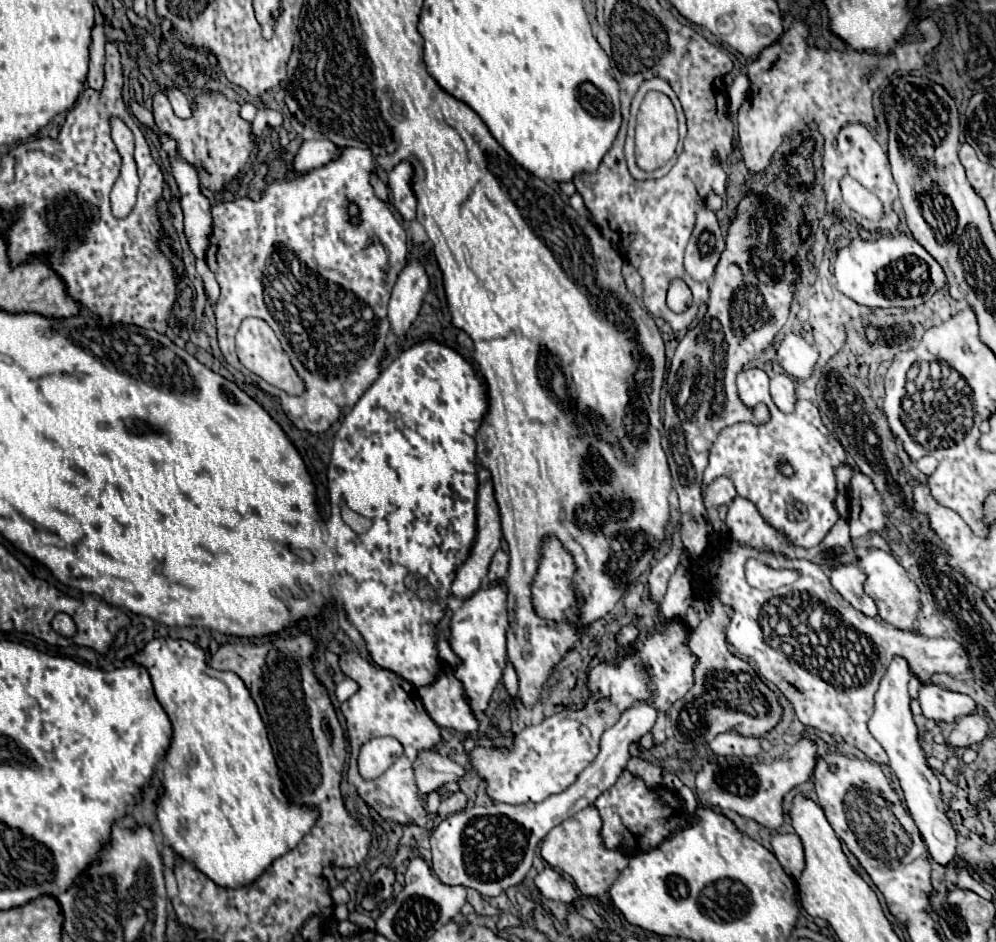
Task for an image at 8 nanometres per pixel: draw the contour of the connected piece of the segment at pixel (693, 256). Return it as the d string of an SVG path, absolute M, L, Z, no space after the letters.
M709 208L697 214L697 224L685 250L685 270L693 280L711 280L725 250L719 222Z

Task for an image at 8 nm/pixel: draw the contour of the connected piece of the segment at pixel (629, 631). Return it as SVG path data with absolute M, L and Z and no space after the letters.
M625 626L621 632L619 632L619 644L623 648L629 648L633 642L637 640L637 630L633 626Z

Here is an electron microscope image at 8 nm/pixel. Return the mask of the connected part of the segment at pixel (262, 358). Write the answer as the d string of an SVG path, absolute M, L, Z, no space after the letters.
M245 318L241 322L241 328L237 332L237 356L247 370L257 374L259 378L269 382L271 386L275 386L291 396L301 396L305 392L305 382L295 372L295 368L293 368L287 352L283 350L279 338L271 330L271 326L267 322L263 322L261 318Z

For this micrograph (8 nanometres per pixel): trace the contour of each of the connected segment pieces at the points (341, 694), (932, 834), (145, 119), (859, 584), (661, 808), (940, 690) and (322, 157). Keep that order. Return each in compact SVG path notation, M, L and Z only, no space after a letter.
M345 678L345 680L337 686L335 694L337 694L339 702L345 702L345 700L347 700L347 698L351 698L357 690L359 690L359 684L357 684L355 680L351 680L351 678Z
M895 656L881 678L879 690L875 694L875 714L869 720L869 730L875 736L875 740L885 748L889 756L889 766L897 774L903 794L905 794L905 804L921 832L923 842L927 844L929 854L933 856L935 862L947 866L953 856L955 856L955 840L957 834L945 816L945 804L941 800L941 790L939 790L939 780L931 772L931 768L925 762L925 754L917 742L917 726L913 722L913 714L909 708L909 694L907 694L907 682L911 678L909 664L905 658Z
M131 100L129 102L129 108L131 108L131 112L135 114L135 118L141 122L141 124L145 124L145 126L149 126L149 128L153 128L155 130L155 122L153 122L153 114L147 110L147 108L143 108L143 106L139 106L135 100Z
M855 564L833 566L829 572L831 586L859 612L867 616L877 616L875 602L863 592L863 572Z
M623 770L619 780L609 790L605 790L591 806L599 810L599 816L603 820L601 840L605 848L619 848L629 856L657 848L663 840L667 840L671 834L691 822L691 816L683 808L683 802L677 792L665 786L649 788L643 778L635 776L629 770Z
M935 682L921 684L919 704L925 718L935 722L955 722L957 718L977 710L977 704L961 692L951 692Z
M319 138L305 140L299 148L299 152L295 154L293 168L299 172L319 168L319 166L331 162L335 158L335 152L337 152L337 146L331 140L319 140Z

